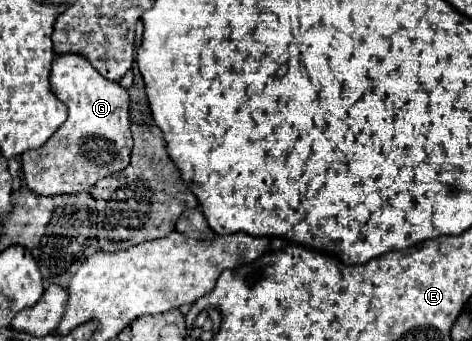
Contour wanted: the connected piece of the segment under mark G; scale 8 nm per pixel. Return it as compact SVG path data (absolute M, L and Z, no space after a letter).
M61 54L53 60L49 84L53 94L65 102L67 120L41 148L21 154L25 182L41 196L89 192L99 178L123 170L131 160L129 94L117 82L97 74L89 60L77 54Z

